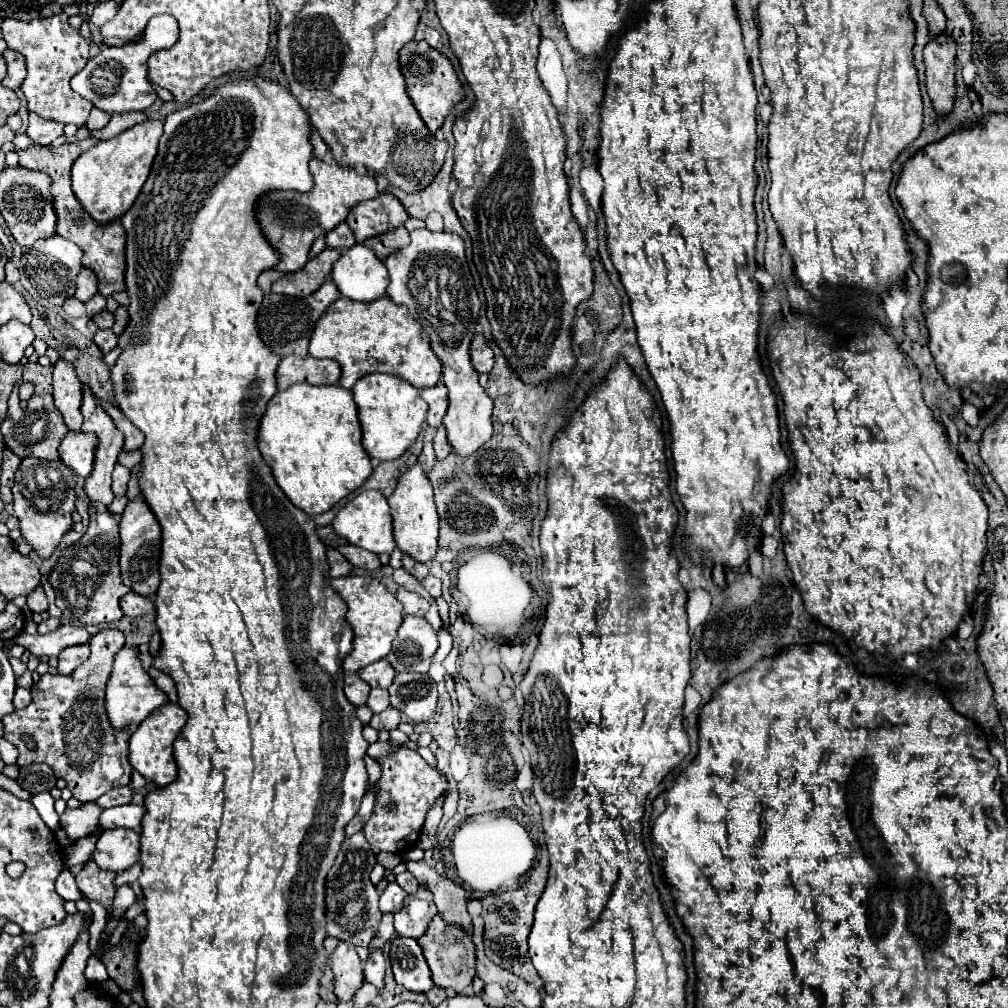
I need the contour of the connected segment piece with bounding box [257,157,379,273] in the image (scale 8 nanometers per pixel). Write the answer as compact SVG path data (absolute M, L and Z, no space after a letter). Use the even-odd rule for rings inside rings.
M311 157L309 167L313 171L315 187L309 193L299 191L269 191L263 193L257 201L257 223L269 241L269 245L279 253L279 263L273 267L281 273L295 273L307 263L311 243L331 231L335 225L347 219L349 209L359 203L379 195L375 177L359 175L351 167L343 167L337 163L325 163L317 157ZM265 217L265 219L263 219Z

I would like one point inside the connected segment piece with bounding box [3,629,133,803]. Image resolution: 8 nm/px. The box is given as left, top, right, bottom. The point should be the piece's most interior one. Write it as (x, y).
(66, 720)

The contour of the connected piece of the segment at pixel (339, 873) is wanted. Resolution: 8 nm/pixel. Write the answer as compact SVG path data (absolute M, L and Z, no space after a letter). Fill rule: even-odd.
M359 831L357 835L349 837L343 841L341 851L327 875L325 883L325 917L327 917L327 935L335 937L339 941L349 941L355 947L365 947L369 951L367 959L367 971L365 979L371 981L377 989L383 987L383 977L385 977L385 967L383 967L383 951L377 947L371 947L371 939L375 937L381 921L381 911L379 911L379 893L375 885L369 879L369 873L375 865L375 855L369 849L369 843L365 835Z

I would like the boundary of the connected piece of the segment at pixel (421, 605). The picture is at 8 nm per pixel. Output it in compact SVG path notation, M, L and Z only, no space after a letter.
M399 589L397 599L401 601L405 615L419 615L419 617L423 617L427 613L427 609L431 607L427 599L423 599L417 593L411 593L407 589Z

